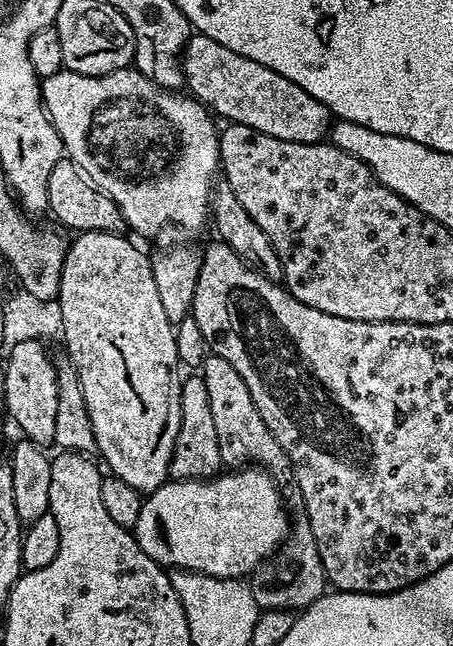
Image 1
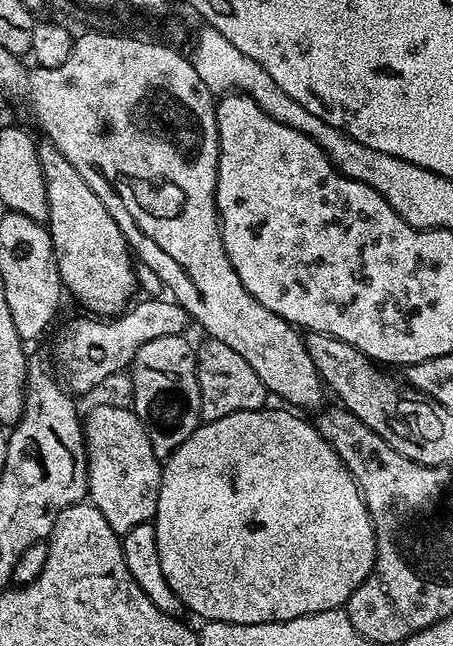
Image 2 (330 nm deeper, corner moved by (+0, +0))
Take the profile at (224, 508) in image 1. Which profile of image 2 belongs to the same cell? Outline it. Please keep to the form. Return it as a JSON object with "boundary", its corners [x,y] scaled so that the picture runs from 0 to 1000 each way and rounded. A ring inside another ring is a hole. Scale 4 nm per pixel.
{"boundary":[[[576,635],[572,638],[519,638],[499,647],[481,647],[444,655],[439,663],[428,666],[428,672],[419,672],[419,678],[411,678],[411,684],[402,684],[402,690],[393,690],[393,697],[384,697],[384,703],[360,714],[358,729],[353,732],[353,757],[349,759],[349,783],[344,785],[344,831],[349,833],[349,870],[358,876],[358,889],[366,889],[366,901],[375,901],[375,907],[384,913],[384,920],[397,927],[400,937],[408,943],[417,941],[424,947],[435,947],[444,955],[444,961],[457,963],[479,960],[481,963],[517,963],[519,966],[623,966],[629,960],[647,960],[649,957],[667,957],[684,950],[702,950],[720,944],[737,944],[740,941],[759,941],[768,933],[768,927],[781,920],[781,913],[790,913],[795,902],[821,887],[821,878],[830,868],[830,828],[826,827],[826,814],[817,796],[804,782],[804,768],[795,762],[795,754],[786,749],[786,738],[770,731],[768,723],[751,714],[751,704],[735,697],[733,689],[706,673],[704,661],[678,656],[662,644],[651,644],[645,638],[592,638],[594,635]]]}

